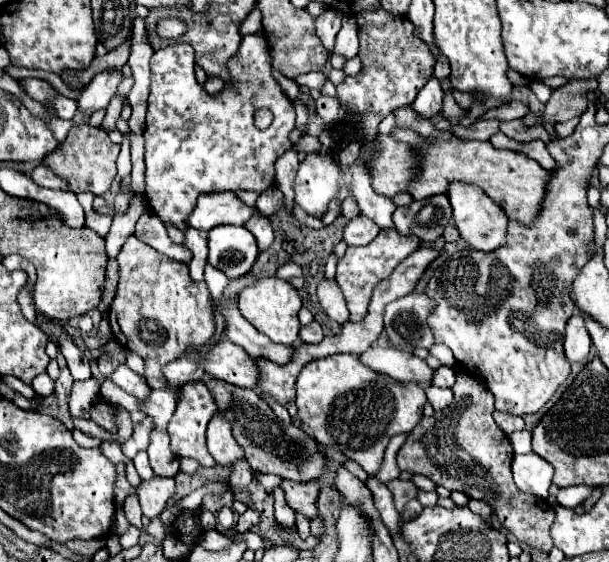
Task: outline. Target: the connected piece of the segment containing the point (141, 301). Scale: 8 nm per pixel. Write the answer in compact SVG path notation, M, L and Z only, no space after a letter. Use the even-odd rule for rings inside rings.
M134 235L126 239L116 259L120 263L120 283L110 305L110 325L116 329L116 339L144 359L144 377L150 389L164 389L162 365L182 357L190 345L208 343L214 335L208 287L190 279L186 263L160 255Z

